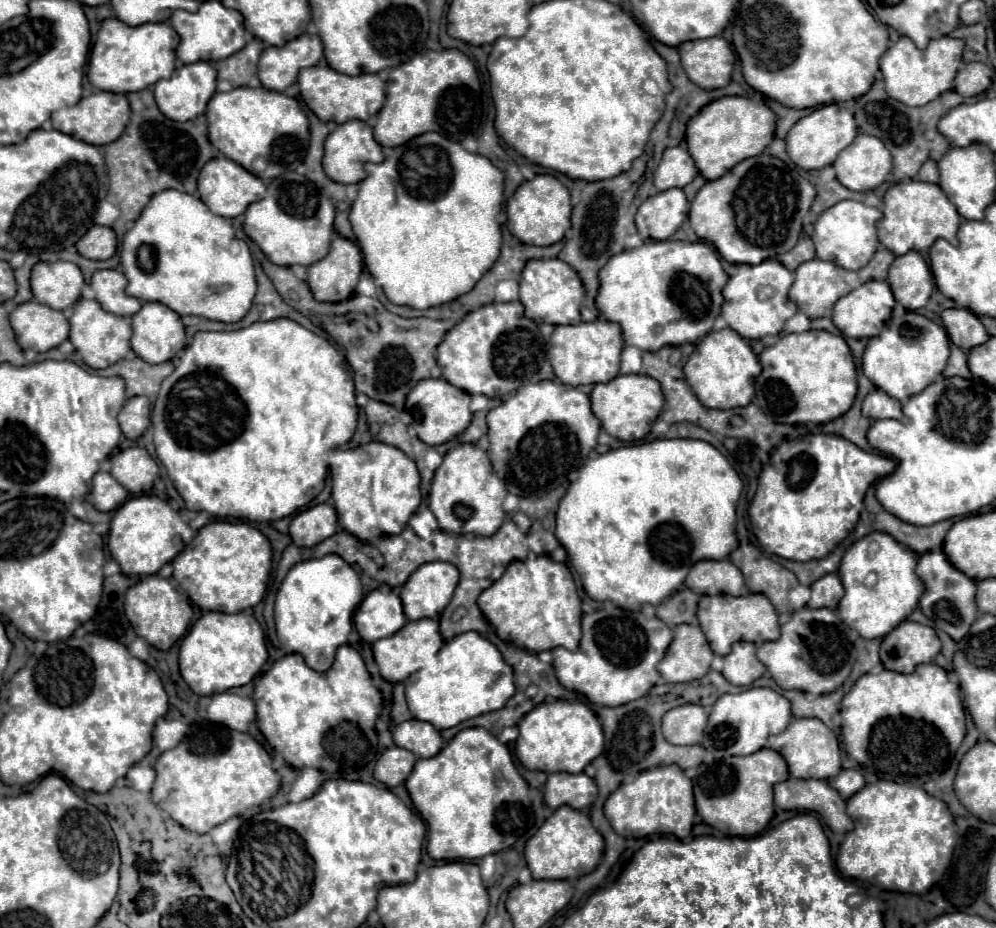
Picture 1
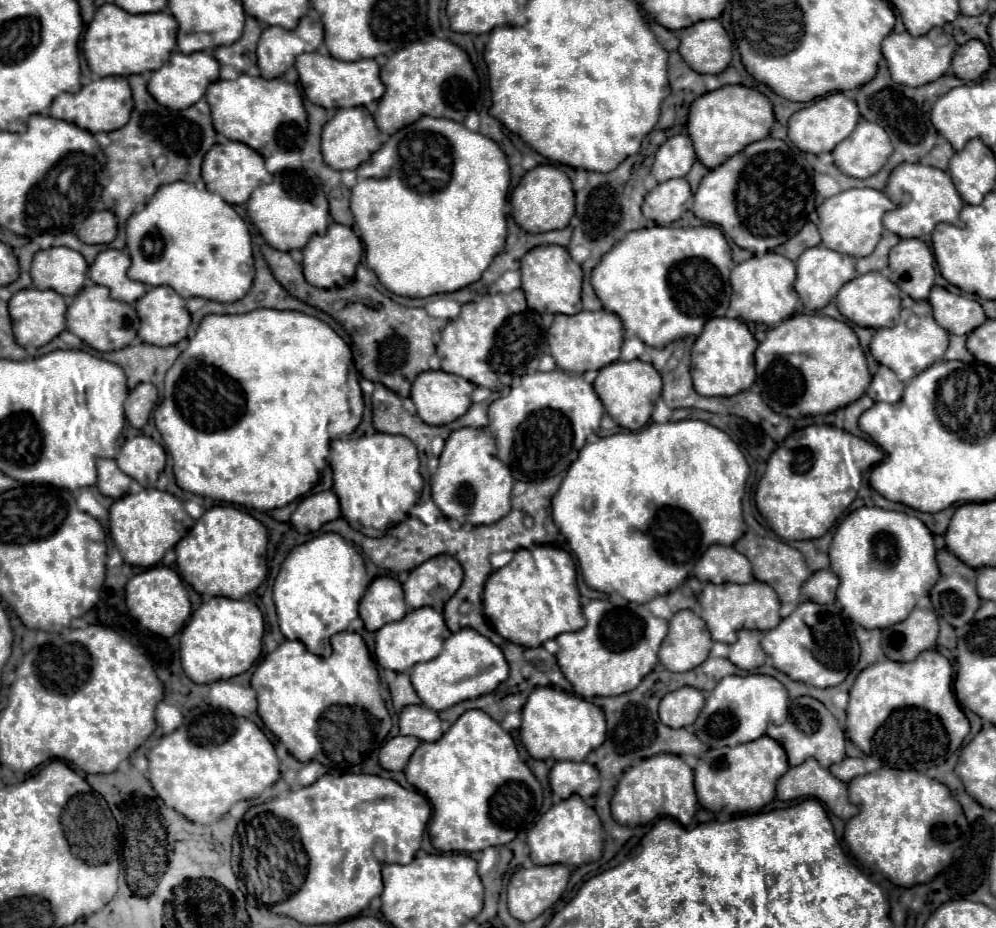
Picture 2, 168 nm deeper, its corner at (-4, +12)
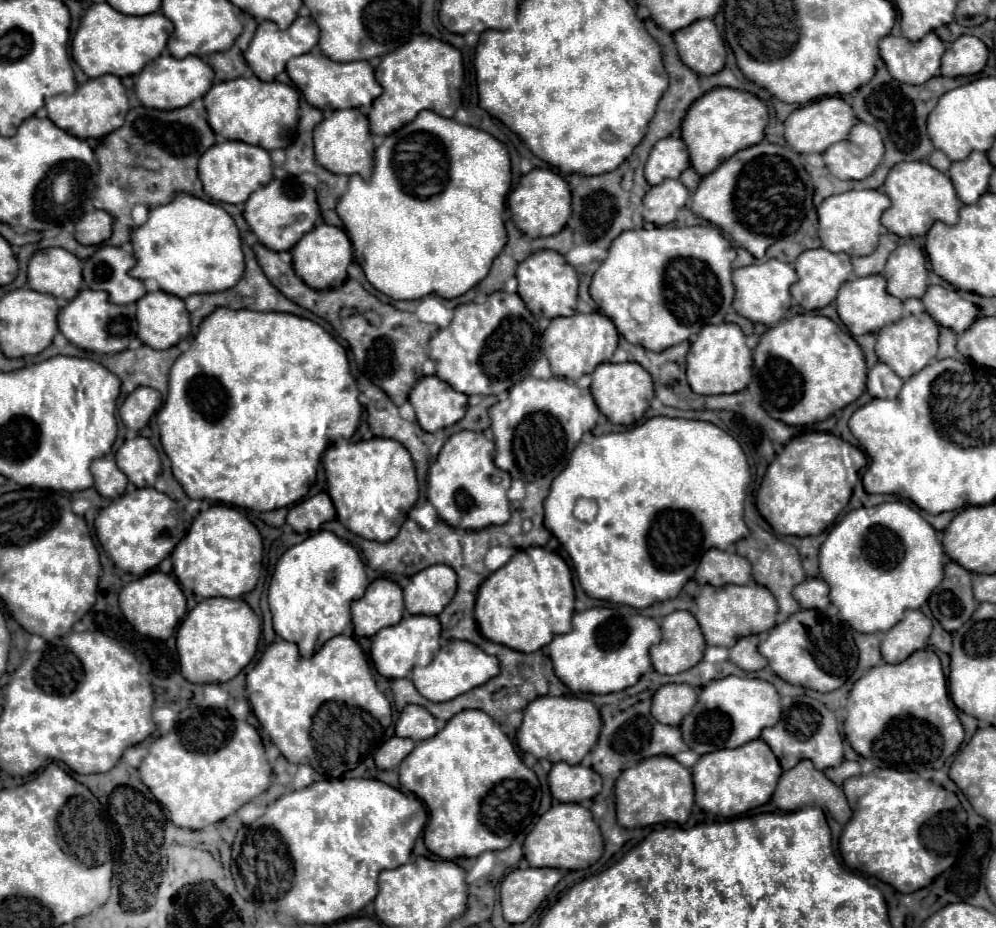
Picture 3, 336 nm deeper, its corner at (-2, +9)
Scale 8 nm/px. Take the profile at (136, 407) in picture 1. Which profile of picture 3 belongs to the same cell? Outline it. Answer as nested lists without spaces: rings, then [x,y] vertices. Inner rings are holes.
[[[137,387],[133,393],[127,395],[125,403],[119,407],[119,417],[125,427],[133,431],[141,431],[151,415],[161,407],[163,399],[161,393],[153,387]]]

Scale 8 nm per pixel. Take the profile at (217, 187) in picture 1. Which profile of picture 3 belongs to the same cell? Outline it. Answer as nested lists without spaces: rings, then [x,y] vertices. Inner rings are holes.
[[[223,141],[209,147],[199,159],[199,179],[207,197],[223,203],[243,203],[247,197],[265,187],[273,179],[273,163],[263,147],[247,145],[243,141]]]

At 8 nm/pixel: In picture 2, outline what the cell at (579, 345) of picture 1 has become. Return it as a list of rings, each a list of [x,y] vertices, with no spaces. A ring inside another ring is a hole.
[[[583,310],[573,316],[557,314],[549,328],[547,340],[551,354],[561,370],[583,374],[587,370],[601,370],[603,366],[619,360],[623,344],[623,328],[621,320],[617,320],[617,316],[613,316],[613,312],[607,310],[597,310],[597,312]]]

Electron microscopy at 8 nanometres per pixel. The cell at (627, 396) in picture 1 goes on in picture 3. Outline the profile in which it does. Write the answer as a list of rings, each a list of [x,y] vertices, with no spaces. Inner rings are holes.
[[[601,363],[593,371],[593,383],[591,393],[595,397],[595,403],[599,411],[615,425],[633,425],[637,423],[643,413],[647,411],[651,399],[653,399],[653,381],[651,375],[639,365],[639,363]]]

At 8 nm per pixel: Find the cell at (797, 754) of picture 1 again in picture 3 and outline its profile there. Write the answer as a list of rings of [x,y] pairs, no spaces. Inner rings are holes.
[[[807,695],[793,699],[793,705],[787,715],[775,727],[765,729],[761,733],[761,739],[771,747],[785,771],[795,767],[801,759],[811,759],[815,767],[819,767],[819,771],[843,763],[843,737],[839,733],[833,711],[829,711],[821,701],[811,699]]]

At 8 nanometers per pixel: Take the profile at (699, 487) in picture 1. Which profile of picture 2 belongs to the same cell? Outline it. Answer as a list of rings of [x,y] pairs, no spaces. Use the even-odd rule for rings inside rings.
[[[681,420],[681,422],[665,422],[665,424],[649,424],[643,430],[627,432],[627,434],[613,434],[613,436],[595,437],[589,439],[585,448],[581,448],[579,458],[571,464],[567,476],[561,482],[559,492],[553,496],[553,522],[561,530],[561,534],[567,538],[571,550],[575,552],[583,580],[589,588],[605,592],[605,594],[619,594],[621,598],[637,604],[645,604],[655,596],[667,594],[669,590],[677,588],[693,570],[699,556],[709,548],[711,544],[729,544],[733,546],[737,538],[745,532],[745,522],[741,514],[741,498],[745,492],[745,482],[749,476],[749,464],[737,444],[719,428],[701,422],[701,420]]]

